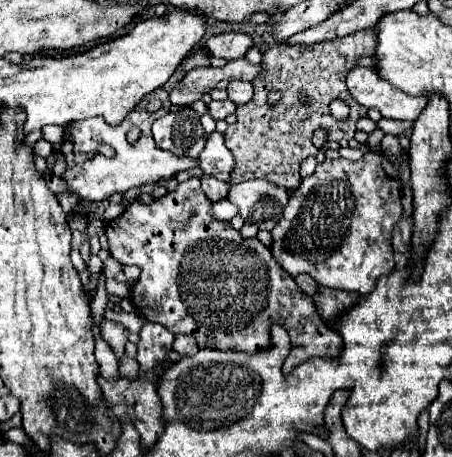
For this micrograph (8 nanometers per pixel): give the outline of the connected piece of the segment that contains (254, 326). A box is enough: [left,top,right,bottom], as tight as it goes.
[106,177,344,375]

